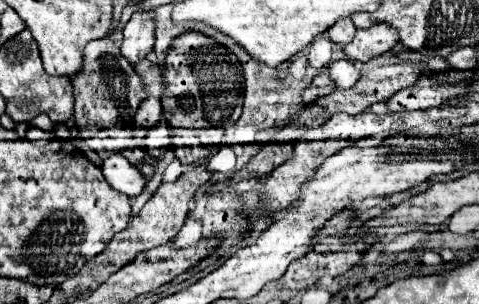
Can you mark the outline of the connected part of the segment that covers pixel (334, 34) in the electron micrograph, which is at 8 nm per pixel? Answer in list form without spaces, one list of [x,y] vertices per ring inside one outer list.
[[[341,18],[337,20],[333,26],[329,26],[327,30],[327,38],[337,42],[337,44],[347,44],[349,40],[353,40],[353,34],[355,34],[355,26],[351,22],[351,18]]]

